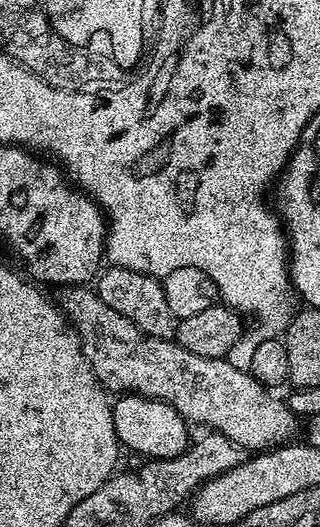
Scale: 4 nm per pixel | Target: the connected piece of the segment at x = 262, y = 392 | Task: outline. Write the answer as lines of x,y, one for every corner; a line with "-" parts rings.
90,285
82,286
64,286
62,287
60,298
57,298
57,305
64,314
67,315
67,321
75,327
75,332
79,336
79,343
83,345
83,355
89,360
89,364
93,368
93,372
97,376
97,380
103,385
103,389
108,392
114,392
116,395
139,394
142,398
154,398
156,402
167,402
172,406
180,416
187,419
188,423
195,422
199,428
206,428
216,433
228,436
234,443
249,452
262,452
268,449
274,449
279,445
288,443
295,435
297,430
297,415
288,408
286,401
282,397
274,398
272,391
263,383
259,382
250,372
237,368
226,358
210,358
209,356
197,356
193,352
189,352
189,348
181,348
178,342
169,338
158,338
157,336
149,336
145,332
141,332
141,328
137,328
137,324
133,324
129,320
125,320
125,316
121,316
121,312
113,312
113,308
109,308
109,304
105,304
105,300
101,300
101,296

